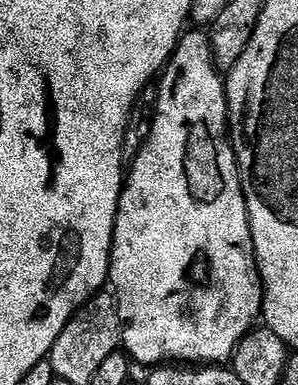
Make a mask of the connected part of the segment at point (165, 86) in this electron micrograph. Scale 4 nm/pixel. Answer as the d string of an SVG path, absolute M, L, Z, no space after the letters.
M198 27L183 32L178 46L174 48L174 54L160 74L156 88L158 103L154 106L154 121L150 125L150 134L140 155L136 155L125 174L122 194L118 200L118 214L114 220L114 242L110 248L108 285L118 299L118 310L122 320L121 348L128 354L131 362L138 364L139 361L140 364L146 365L145 367L161 367L167 363L185 363L190 367L218 367L233 358L238 344L255 328L259 320L262 312L262 276L258 273L258 260L254 258L254 240L246 200L242 194L238 160L234 157L234 147L228 136L226 86L223 74L214 66L209 32Z

